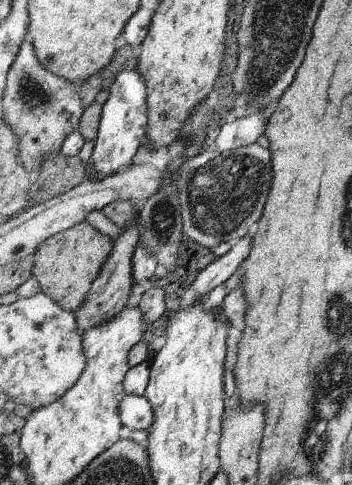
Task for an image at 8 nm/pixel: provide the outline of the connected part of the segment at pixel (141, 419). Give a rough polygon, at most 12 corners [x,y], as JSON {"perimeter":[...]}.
{"perimeter":[[146,395],[127,396],[121,406],[124,425],[149,431],[157,422]]}

